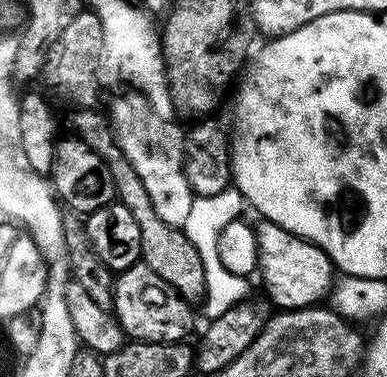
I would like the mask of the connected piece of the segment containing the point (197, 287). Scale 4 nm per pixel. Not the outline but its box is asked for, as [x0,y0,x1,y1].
[75,108,205,304]

